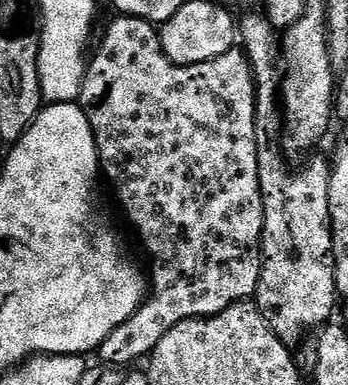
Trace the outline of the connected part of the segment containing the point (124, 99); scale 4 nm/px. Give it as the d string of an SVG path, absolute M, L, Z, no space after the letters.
M113 16L112 26L104 33L104 42L96 53L96 58L89 60L84 75L84 86L78 95L79 104L92 124L96 136L96 146L100 152L100 167L105 178L112 180L116 188L116 197L124 208L130 224L136 228L140 241L146 252L152 256L152 273L150 269L150 296L137 309L135 315L126 319L113 333L100 344L98 356L108 367L125 367L135 361L147 358L158 347L162 335L178 323L195 317L213 317L226 311L232 305L247 302L255 298L258 279L262 271L262 235L264 234L264 200L260 190L260 168L258 151L260 146L256 136L256 78L252 76L252 64L239 48L231 49L218 59L198 63L197 65L176 65L164 53L157 26L142 17Z

